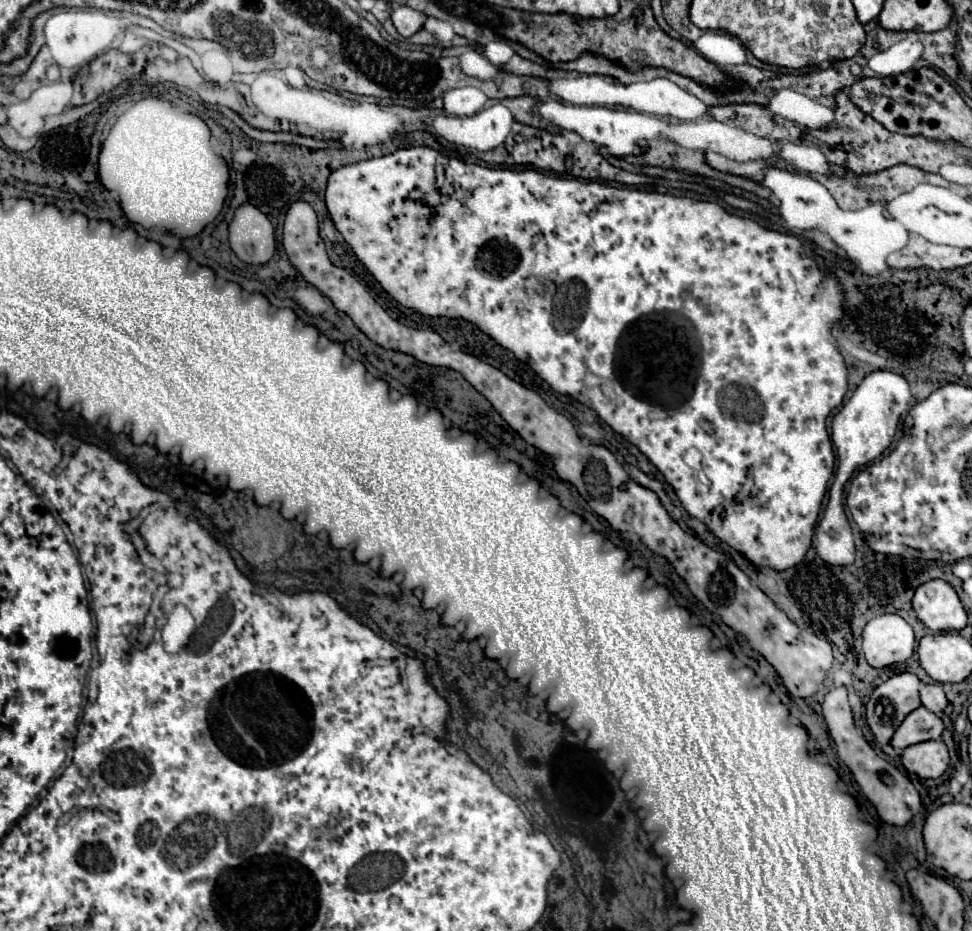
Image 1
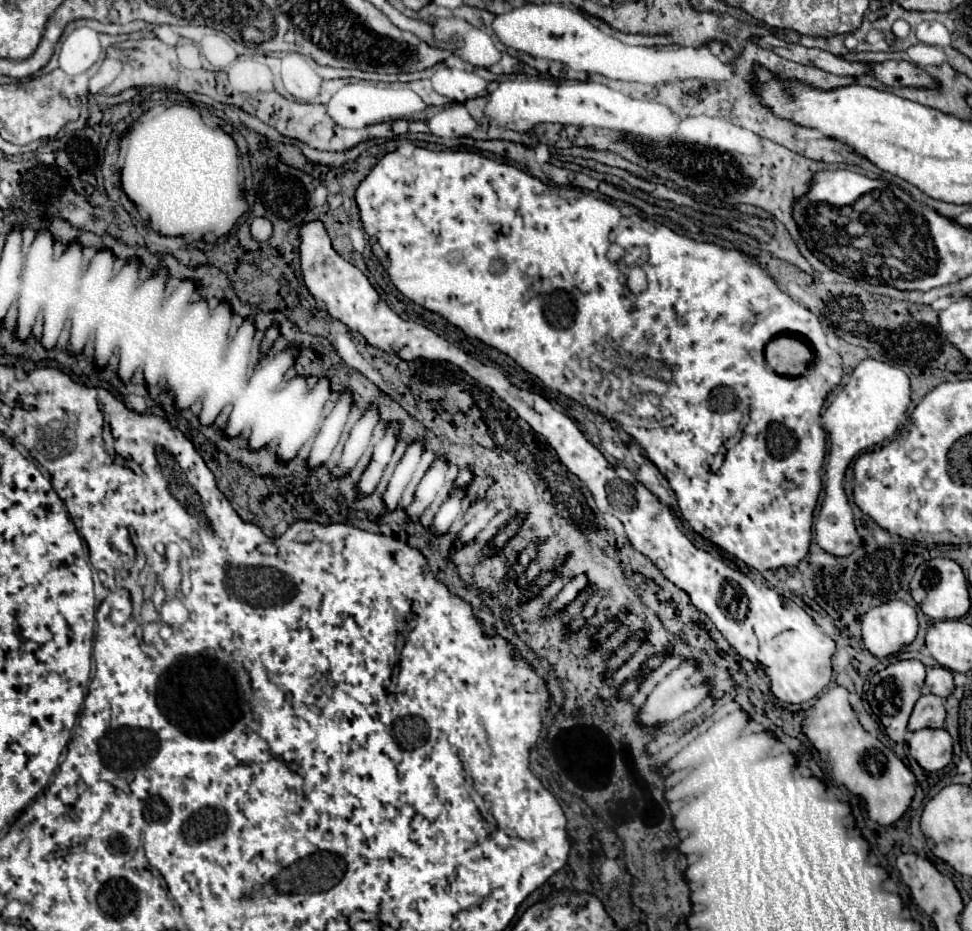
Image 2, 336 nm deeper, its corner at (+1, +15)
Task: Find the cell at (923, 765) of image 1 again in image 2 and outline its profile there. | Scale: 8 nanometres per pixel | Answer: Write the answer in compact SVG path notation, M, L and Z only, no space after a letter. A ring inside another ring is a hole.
M919 729L911 733L909 751L925 771L939 771L953 757L951 735L945 729Z

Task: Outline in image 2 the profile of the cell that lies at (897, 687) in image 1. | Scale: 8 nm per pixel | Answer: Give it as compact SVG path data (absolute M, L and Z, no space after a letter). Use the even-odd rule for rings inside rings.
M897 661L883 671L877 671L871 679L869 691L867 691L867 701L873 709L873 713L879 717L879 721L885 725L887 735L895 743L905 741L907 733L907 721L913 711L915 701L921 697L921 687L925 683L925 665L919 661Z

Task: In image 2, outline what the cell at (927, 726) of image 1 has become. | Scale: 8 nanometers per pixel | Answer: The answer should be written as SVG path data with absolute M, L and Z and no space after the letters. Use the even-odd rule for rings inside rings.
M921 695L919 701L915 703L915 709L911 713L909 731L919 731L925 727L943 727L945 723L945 709L943 709L943 699L937 695Z

